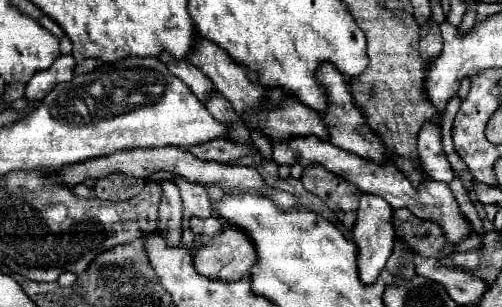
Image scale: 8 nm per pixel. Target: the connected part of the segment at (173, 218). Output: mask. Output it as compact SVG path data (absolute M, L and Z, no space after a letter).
M160 181L162 201L158 229L168 235L170 245L178 245L182 239L182 201L176 185L172 181Z

